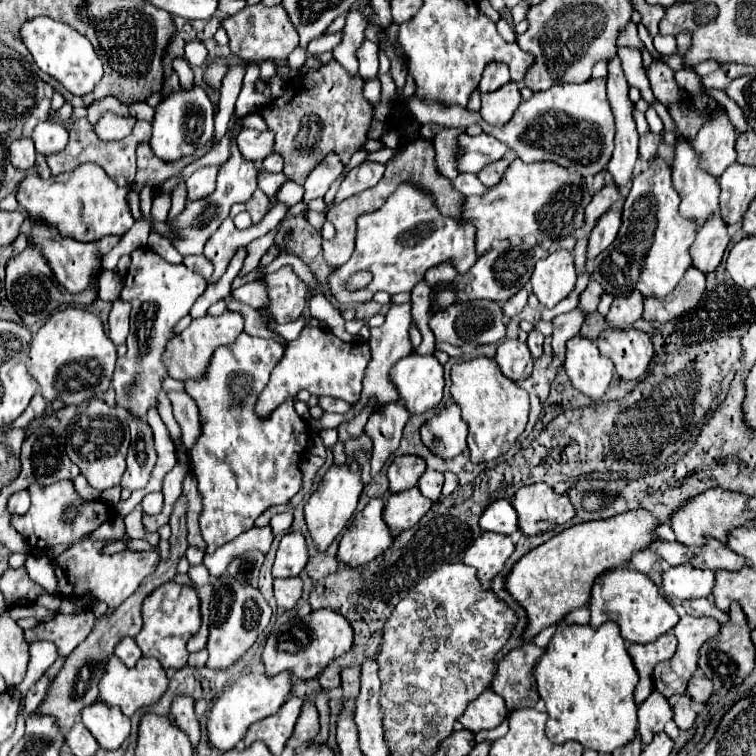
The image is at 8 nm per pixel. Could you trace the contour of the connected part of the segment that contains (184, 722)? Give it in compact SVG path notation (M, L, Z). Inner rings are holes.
M190 697L174 699L172 715L174 715L174 723L190 737L192 749L196 751L198 739L200 739L200 725L198 725L198 721L194 717L194 701Z

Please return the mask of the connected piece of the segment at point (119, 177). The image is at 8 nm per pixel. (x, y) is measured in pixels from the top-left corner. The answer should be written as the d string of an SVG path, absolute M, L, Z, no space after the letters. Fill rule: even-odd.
M86 119L78 121L76 125L70 125L70 121L66 121L64 127L66 127L68 133L70 133L70 141L68 141L66 149L60 151L58 155L46 157L52 175L68 173L68 171L76 169L76 167L82 165L82 163L96 163L96 165L100 165L120 187L130 187L130 185L134 183L134 175L136 175L136 147L138 147L138 143L150 141L150 135L152 135L152 125L150 125L148 121L136 121L134 131L132 131L126 139L122 139L122 141L110 141L110 143L100 141L100 139L96 137L96 133L92 131L92 127L88 125Z

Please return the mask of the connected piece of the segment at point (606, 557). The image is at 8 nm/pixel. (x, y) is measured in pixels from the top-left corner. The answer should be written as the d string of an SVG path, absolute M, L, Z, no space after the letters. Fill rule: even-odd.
M634 509L614 515L610 519L588 521L564 529L540 547L526 553L514 565L512 573L506 579L506 589L526 609L530 617L530 625L524 633L524 639L528 641L536 637L536 633L540 633L542 629L560 623L570 611L588 605L598 575L628 565L636 551L644 551L654 541L658 541L658 525L660 521L650 511Z

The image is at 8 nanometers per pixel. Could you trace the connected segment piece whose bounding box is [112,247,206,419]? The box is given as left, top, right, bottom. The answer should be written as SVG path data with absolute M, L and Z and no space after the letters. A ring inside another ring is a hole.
M150 247L132 251L132 265L124 277L122 301L132 305L130 313L130 335L126 339L128 353L118 359L112 385L116 391L116 405L128 411L136 419L146 419L148 411L158 409L158 393L162 391L162 379L168 377L168 369L162 363L162 355L168 343L176 337L174 325L190 313L194 301L206 289L206 281L186 269L174 265L154 253Z

